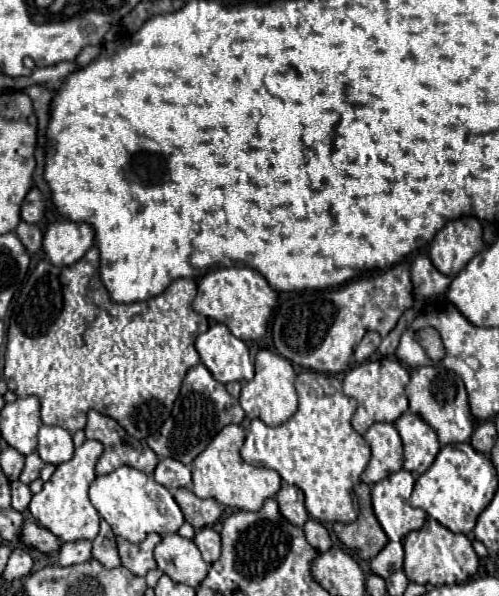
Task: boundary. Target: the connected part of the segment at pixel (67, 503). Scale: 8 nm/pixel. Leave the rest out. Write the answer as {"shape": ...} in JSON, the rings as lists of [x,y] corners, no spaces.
{"shape":[[[84,441],[84,445],[74,451],[74,457],[70,461],[60,463],[56,467],[50,481],[44,483],[44,489],[40,493],[36,493],[30,501],[28,509],[30,509],[32,517],[42,527],[46,527],[54,535],[58,535],[62,541],[94,539],[98,535],[100,517],[98,517],[96,507],[88,499],[88,487],[96,479],[94,465],[96,465],[98,457],[102,455],[102,451],[104,451],[104,445],[100,441]]]}

